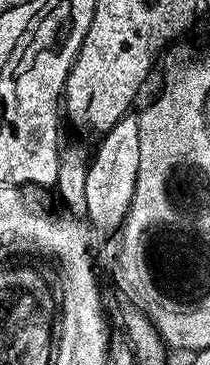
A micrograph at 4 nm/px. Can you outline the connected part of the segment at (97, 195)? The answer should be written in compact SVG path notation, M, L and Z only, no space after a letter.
M133 113L125 114L119 123L100 138L100 145L95 157L88 164L85 181L85 199L87 199L88 213L86 218L91 221L96 231L101 235L115 234L122 228L126 215L129 213L130 203L133 202L135 187L139 171L139 127L138 116Z

